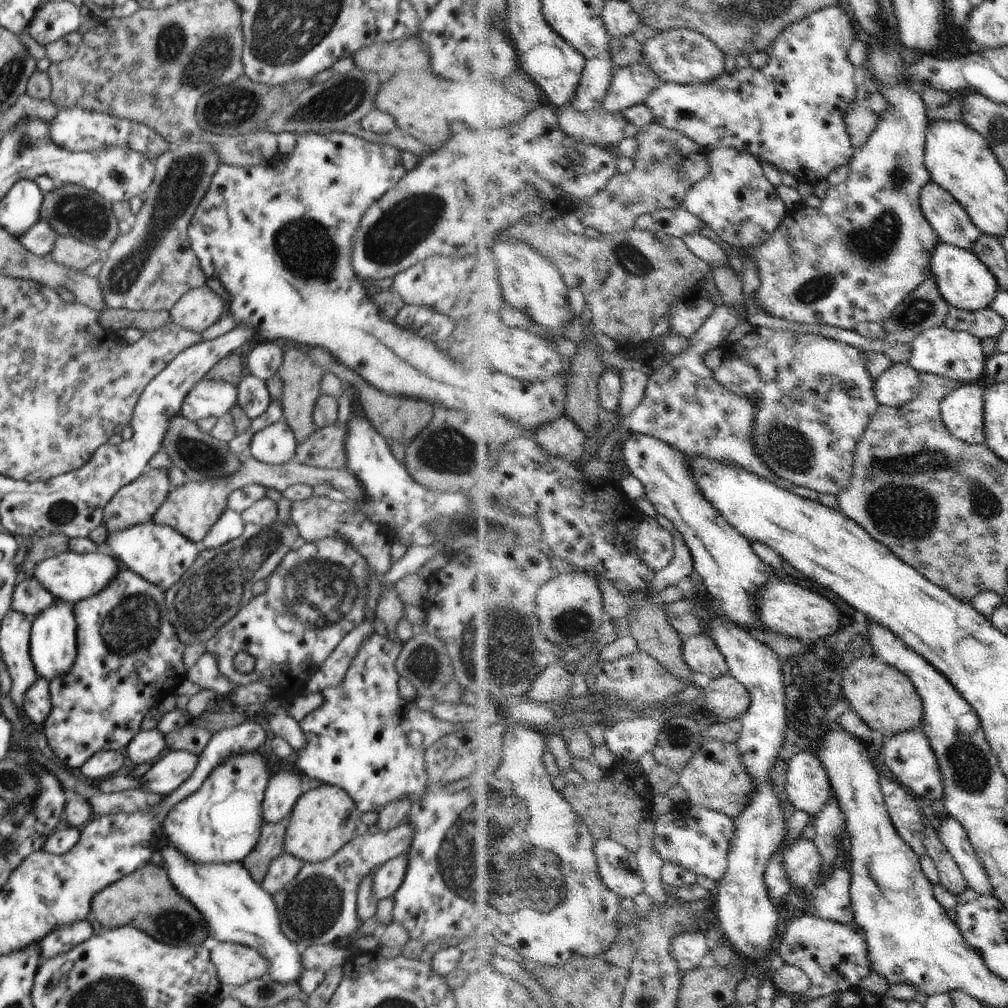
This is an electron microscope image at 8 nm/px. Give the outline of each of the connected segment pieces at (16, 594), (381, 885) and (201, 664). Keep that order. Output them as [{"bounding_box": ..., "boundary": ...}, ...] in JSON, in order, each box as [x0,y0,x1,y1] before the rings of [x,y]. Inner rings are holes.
[{"bounding_box":[10,577,56,621],"boundary":[[[21,577],[14,588],[10,608],[33,621],[36,616],[40,616],[40,612],[50,608],[54,602],[56,602],[55,596],[42,588],[42,584],[36,578]]]},{"bounding_box":[372,853,408,900],"boundary":[[[404,853],[394,857],[379,866],[372,880],[372,894],[379,900],[382,898],[393,898],[400,884],[404,882],[406,868],[408,868],[408,854]]]},{"bounding_box":[187,651,236,698],"boundary":[[[208,651],[200,656],[192,668],[187,670],[187,679],[200,686],[201,689],[214,690],[219,698],[230,694],[236,688],[231,680],[220,674],[218,664],[216,664],[216,656],[208,654]]]}]

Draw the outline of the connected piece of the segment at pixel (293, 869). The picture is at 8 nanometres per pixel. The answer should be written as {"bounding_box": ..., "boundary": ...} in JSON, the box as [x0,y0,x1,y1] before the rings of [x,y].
{"bounding_box":[261,852,305,896],"boundary":[[[282,852],[282,854],[276,856],[270,862],[266,876],[261,882],[262,888],[268,894],[274,896],[276,892],[284,890],[296,878],[298,872],[300,872],[304,865],[305,863],[300,858]]]}

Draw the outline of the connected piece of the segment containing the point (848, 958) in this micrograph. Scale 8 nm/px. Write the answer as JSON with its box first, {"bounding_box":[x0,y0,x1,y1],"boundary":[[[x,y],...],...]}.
{"bounding_box":[778,914,872,998],"boundary":[[[804,914],[791,921],[779,946],[778,954],[786,964],[803,968],[814,980],[810,990],[814,998],[858,989],[858,984],[872,974],[870,942],[858,922],[842,924]]]}

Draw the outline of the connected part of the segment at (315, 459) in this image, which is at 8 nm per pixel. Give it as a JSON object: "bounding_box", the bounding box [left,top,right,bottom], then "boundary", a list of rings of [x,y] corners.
{"bounding_box":[294,424,347,468],"boundary":[[[331,424],[319,427],[308,440],[297,444],[294,458],[306,466],[316,468],[344,468],[347,466],[346,440],[347,424]]]}

